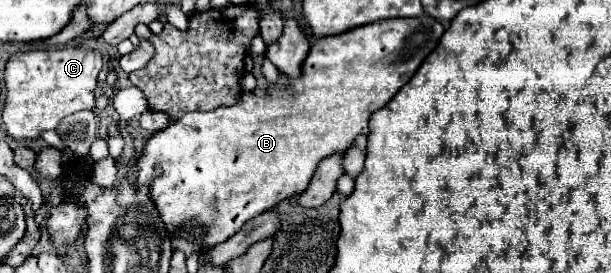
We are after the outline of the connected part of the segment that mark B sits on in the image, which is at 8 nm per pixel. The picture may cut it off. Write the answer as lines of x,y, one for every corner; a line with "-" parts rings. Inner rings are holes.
420,16
420,18
392,18
392,20
380,20
380,22
372,22
372,24
366,24
366,26
358,26
354,30
348,30
348,32
342,32
342,34
334,34
334,36
322,36
316,40
316,44
312,44
304,64
302,64
302,74
298,78
288,78
284,74
278,76
278,82
276,84
270,84
266,88
266,96
258,96
254,92
242,92
240,94
240,100
232,106
220,106
212,112
188,112
184,114
180,120
176,120
174,124
170,124
166,130
160,130
156,132
150,140
146,140
144,144
144,150
138,158
138,182
146,182
146,180
152,180
152,172
154,172
154,166
160,166
164,170
164,174
156,180
152,180
152,198
156,202
156,208
162,216
162,222
166,224
168,232
170,232
170,240
172,240
172,246
174,248
180,248
186,256
190,254
200,254
204,252
204,248
212,248
224,240
228,240
232,234
236,234
248,220
252,220
254,216
266,212
266,210
272,210
276,208
282,200
290,198
290,196
296,196
296,194
302,194
306,188
308,188
308,182
318,166
320,160
332,156
332,154
342,154
346,152
352,142
356,140
358,134
368,134
368,120
370,120
370,114
384,108
394,96
396,92
414,76
414,72
420,68
422,60
430,54
430,50
436,48
438,40
442,36
442,24
438,20
430,20
430,16

